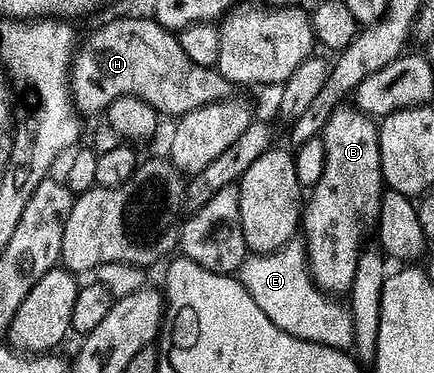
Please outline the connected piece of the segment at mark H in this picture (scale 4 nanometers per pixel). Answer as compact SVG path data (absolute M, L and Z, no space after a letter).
M153 17L146 18L114 18L94 30L86 39L81 39L75 49L74 60L70 64L70 96L74 99L74 109L79 115L101 115L120 96L136 96L148 100L159 115L174 114L181 116L201 106L213 102L221 102L231 97L232 84L219 70L212 66L196 64L196 60L188 57L188 52L180 48L175 31L165 30Z

